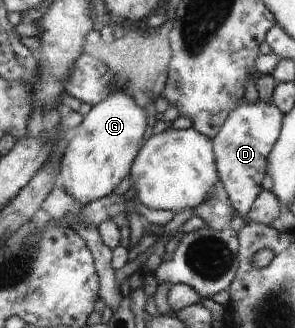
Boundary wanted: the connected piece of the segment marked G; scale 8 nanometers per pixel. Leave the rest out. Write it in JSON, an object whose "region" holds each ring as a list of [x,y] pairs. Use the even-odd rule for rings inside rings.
{"region":[[[127,92],[109,94],[82,117],[79,132],[66,145],[61,157],[59,181],[65,192],[79,202],[89,204],[106,197],[123,178],[129,176],[131,162],[137,158],[141,144],[145,144],[147,112]]]}

